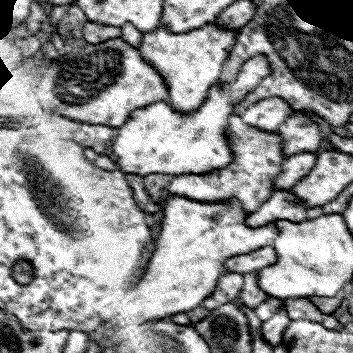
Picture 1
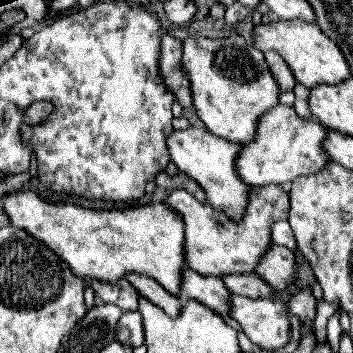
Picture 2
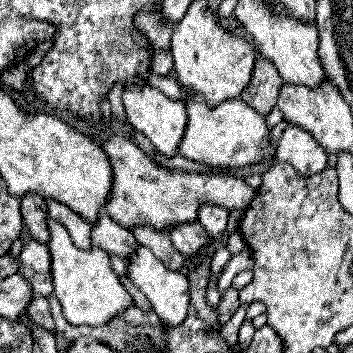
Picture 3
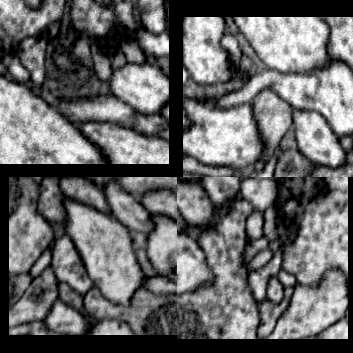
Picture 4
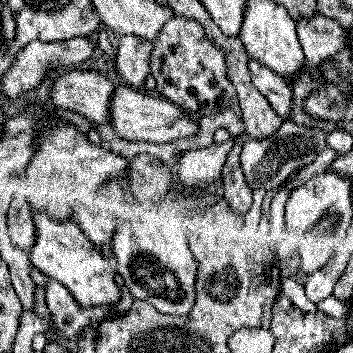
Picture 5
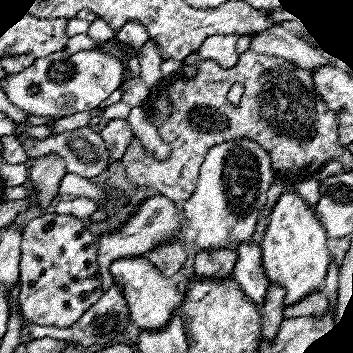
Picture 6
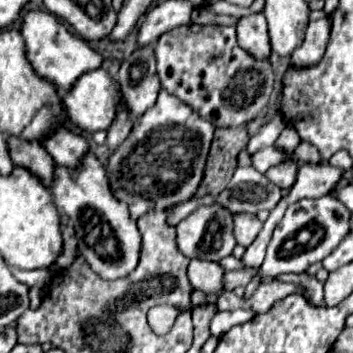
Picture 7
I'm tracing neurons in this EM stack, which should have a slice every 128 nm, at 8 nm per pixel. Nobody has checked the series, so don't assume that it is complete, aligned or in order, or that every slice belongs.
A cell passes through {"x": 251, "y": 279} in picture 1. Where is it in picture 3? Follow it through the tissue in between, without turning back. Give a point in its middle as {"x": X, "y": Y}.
{"x": 36, "y": 260}

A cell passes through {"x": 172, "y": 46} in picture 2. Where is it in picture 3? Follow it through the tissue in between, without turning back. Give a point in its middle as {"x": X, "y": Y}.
{"x": 159, "y": 31}

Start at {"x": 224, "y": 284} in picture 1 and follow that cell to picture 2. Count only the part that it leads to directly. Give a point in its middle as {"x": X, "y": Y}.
{"x": 124, "y": 295}

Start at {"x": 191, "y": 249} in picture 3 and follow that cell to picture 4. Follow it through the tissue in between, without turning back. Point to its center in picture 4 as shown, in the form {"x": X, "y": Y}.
{"x": 192, "y": 202}

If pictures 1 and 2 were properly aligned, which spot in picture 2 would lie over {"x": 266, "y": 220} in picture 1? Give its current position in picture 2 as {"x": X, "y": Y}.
{"x": 215, "y": 298}

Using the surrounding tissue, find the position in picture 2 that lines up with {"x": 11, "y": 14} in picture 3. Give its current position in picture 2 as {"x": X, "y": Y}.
{"x": 8, "y": 103}

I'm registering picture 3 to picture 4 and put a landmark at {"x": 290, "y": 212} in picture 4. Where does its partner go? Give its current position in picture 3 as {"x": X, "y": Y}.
{"x": 268, "y": 236}

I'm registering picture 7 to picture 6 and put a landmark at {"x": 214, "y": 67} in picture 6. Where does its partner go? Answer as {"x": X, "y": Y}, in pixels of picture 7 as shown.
{"x": 199, "y": 333}

